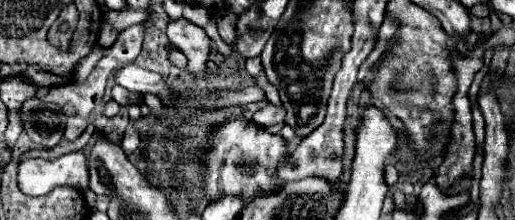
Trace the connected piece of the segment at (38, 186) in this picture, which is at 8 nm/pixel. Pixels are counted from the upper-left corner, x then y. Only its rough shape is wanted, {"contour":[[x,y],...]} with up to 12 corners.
{"contour":[[86,157],[25,159],[17,181],[25,195],[59,185],[89,189]]}

